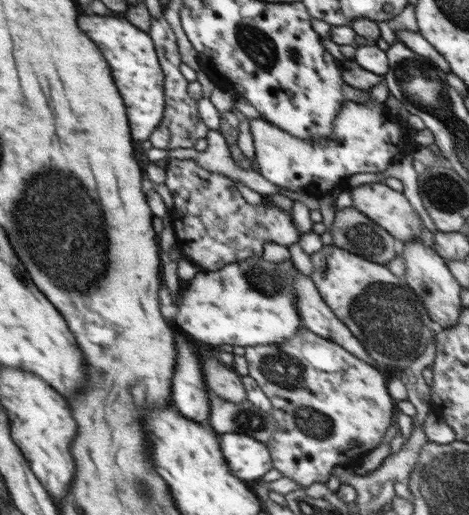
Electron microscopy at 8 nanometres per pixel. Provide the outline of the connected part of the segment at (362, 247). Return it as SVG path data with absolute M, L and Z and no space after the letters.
M353 206L336 210L330 233L333 237L333 245L363 259L371 260L373 263L385 265L396 258L400 248L399 241L395 240L386 229Z

